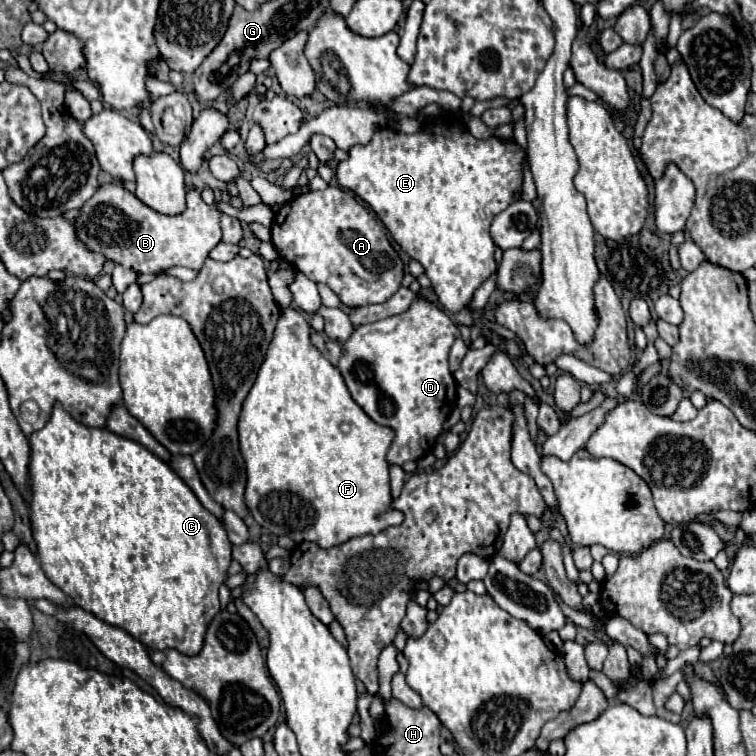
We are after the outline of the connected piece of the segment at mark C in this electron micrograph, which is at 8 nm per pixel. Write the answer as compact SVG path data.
M58 403L54 405L50 421L40 431L34 431L30 435L30 447L32 447L30 519L32 519L32 533L34 533L34 541L36 541L36 549L38 549L38 559L42 563L46 577L56 587L60 587L74 601L74 605L82 607L84 611L92 613L94 617L102 619L108 625L124 629L150 651L176 649L184 655L198 655L204 645L206 629L208 629L210 621L214 619L214 615L220 611L218 587L226 581L226 573L228 573L228 567L232 561L232 543L230 543L222 523L202 507L202 503L192 493L192 489L170 469L168 463L154 457L154 453L150 453L146 447L138 445L132 439L120 437L108 429L92 429L92 427L84 427L84 425L76 423Z

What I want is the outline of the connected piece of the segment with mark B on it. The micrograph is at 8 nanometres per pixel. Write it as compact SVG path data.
M118 183L100 185L92 199L82 205L80 217L74 219L78 237L106 259L140 273L160 273L170 265L202 269L208 253L220 243L220 211L206 205L198 191L188 191L186 211L180 215L162 215L144 205L136 195Z

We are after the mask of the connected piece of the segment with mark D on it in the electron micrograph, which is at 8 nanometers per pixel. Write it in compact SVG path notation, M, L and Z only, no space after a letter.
M416 295L412 305L400 313L386 317L378 323L360 325L354 329L350 339L342 343L342 357L338 369L346 381L346 387L352 399L364 409L364 413L374 419L378 425L386 425L394 429L396 437L388 451L388 463L402 465L404 461L418 461L428 455L444 427L444 421L450 417L456 405L456 381L452 377L448 355L452 343L460 337L458 327L452 319L442 313L434 303L430 303L424 295Z

